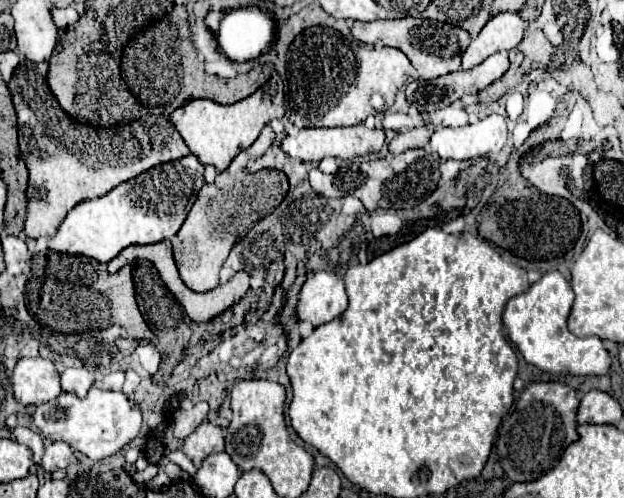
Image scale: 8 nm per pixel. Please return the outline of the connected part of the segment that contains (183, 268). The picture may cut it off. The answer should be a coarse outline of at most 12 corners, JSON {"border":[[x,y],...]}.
{"border":[[265,125],[171,239],[191,291],[215,289],[231,247],[285,199],[275,169],[247,161],[275,139]]}

